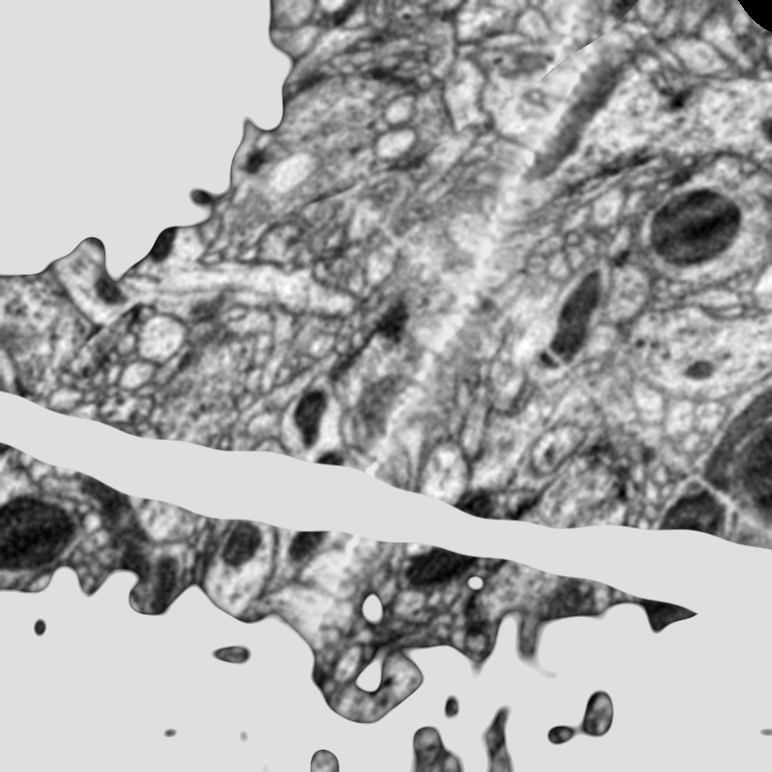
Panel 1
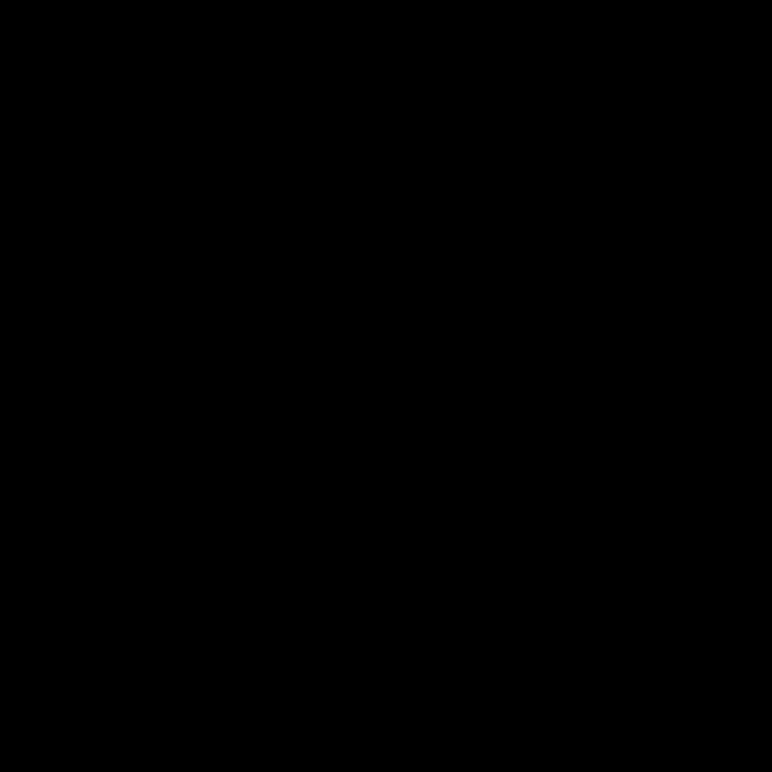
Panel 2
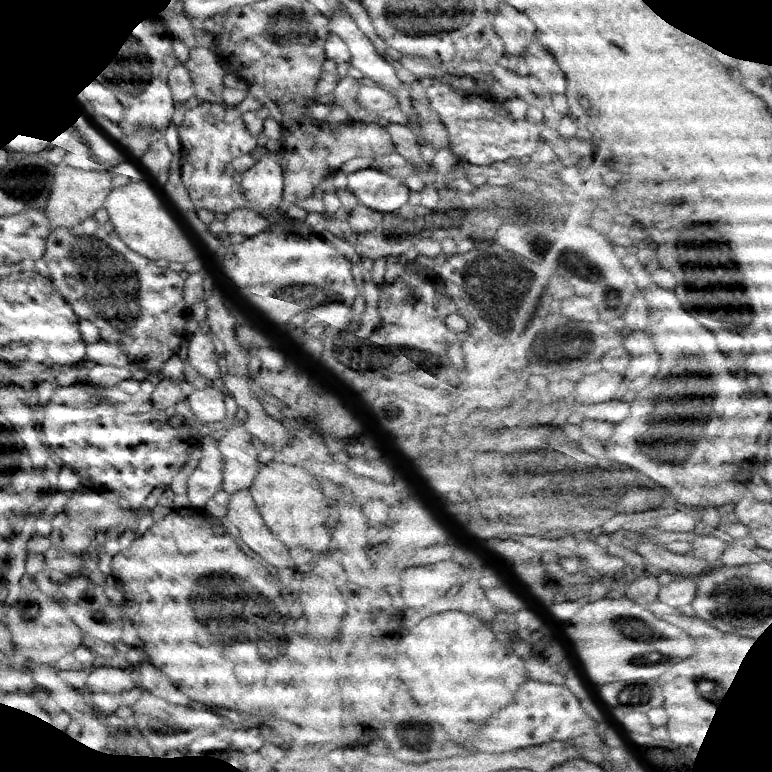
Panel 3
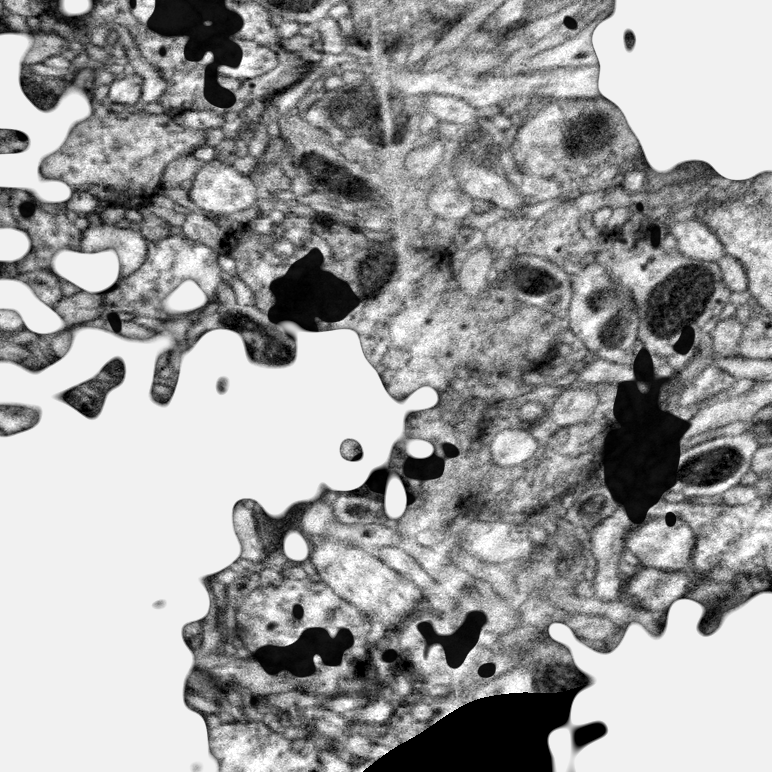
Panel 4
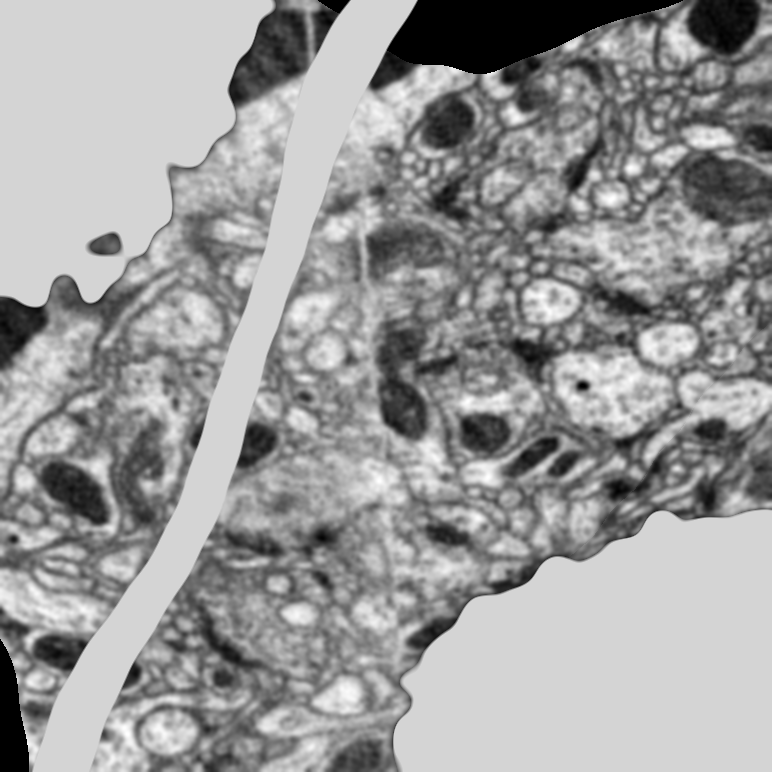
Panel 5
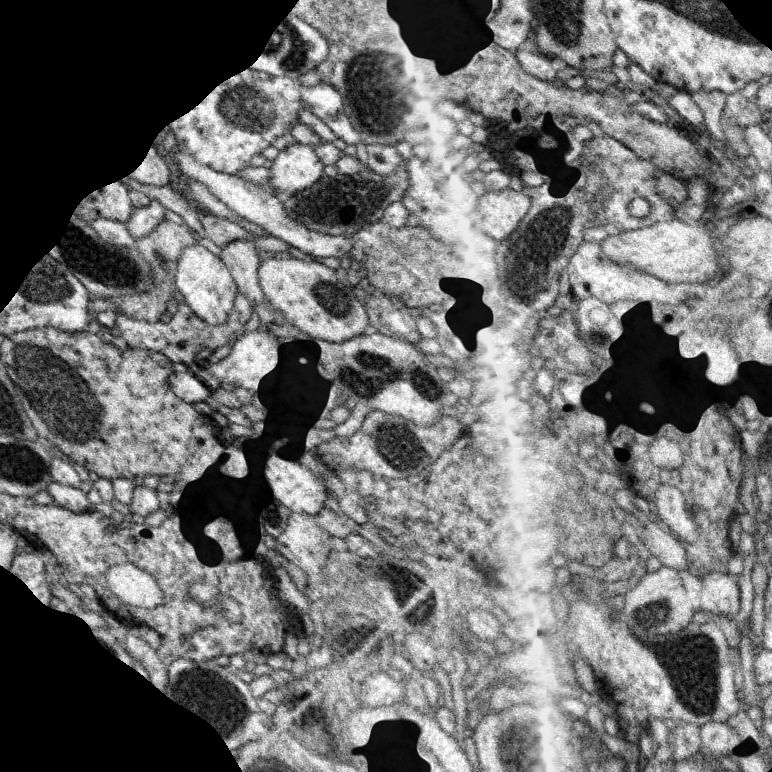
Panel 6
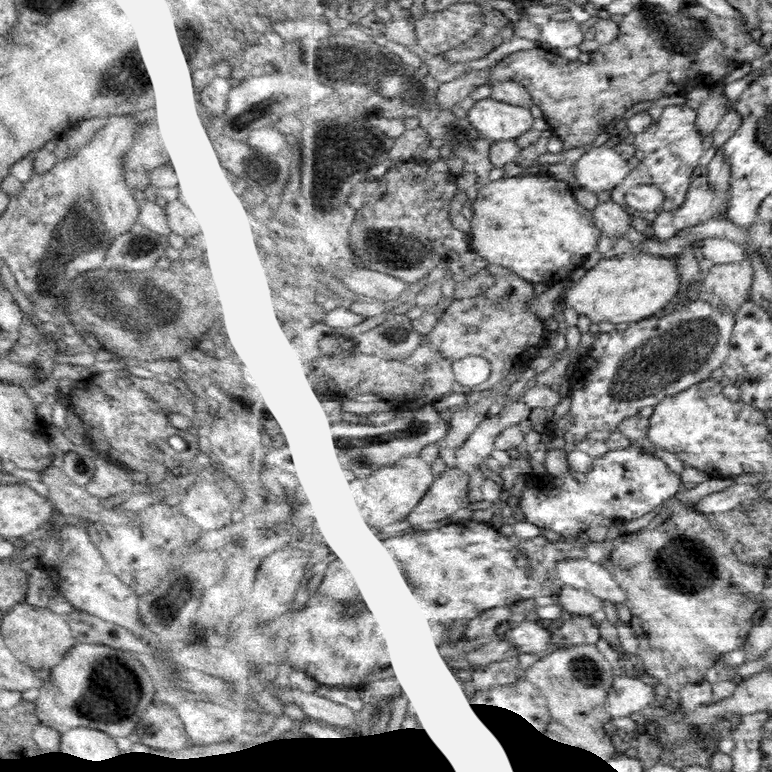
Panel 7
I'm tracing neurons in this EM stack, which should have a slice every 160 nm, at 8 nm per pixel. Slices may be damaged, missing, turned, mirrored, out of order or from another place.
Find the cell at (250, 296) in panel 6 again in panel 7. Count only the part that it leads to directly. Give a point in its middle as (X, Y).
(614, 219)

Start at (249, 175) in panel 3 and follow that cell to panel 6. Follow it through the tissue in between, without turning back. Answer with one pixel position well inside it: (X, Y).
(253, 362)

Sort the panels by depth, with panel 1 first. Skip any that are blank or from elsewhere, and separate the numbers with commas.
1, 6, 4, 5, 7, 3

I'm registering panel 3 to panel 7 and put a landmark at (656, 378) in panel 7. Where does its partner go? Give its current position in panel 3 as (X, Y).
(96, 294)

